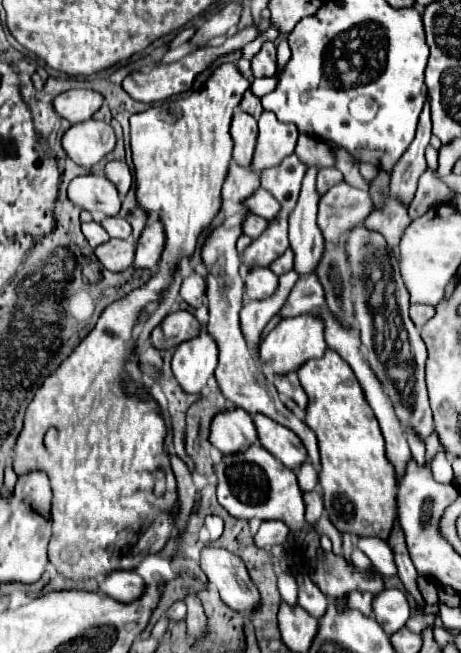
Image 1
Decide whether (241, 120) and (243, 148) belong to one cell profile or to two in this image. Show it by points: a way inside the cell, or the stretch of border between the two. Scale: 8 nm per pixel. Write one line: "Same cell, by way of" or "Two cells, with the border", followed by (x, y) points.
Same cell, by way of (242, 134)

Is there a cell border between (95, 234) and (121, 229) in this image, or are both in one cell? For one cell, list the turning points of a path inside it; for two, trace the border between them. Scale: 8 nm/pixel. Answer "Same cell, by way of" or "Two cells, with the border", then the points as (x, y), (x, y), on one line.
Two cells, with the border (98, 219), (99, 223), (102, 225), (102, 228), (106, 230), (107, 235), (111, 236), (111, 239)

